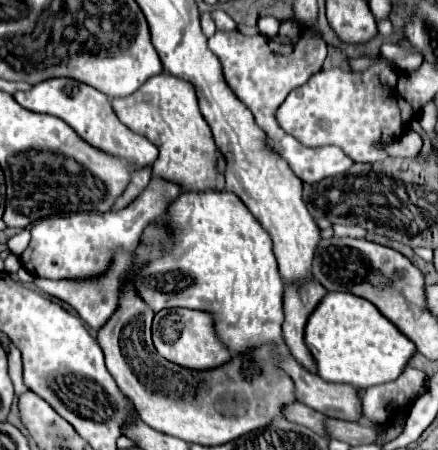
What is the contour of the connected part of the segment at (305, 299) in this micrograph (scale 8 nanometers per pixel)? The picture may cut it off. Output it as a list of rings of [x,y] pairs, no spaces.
[[[308,282],[304,288],[294,288],[286,286],[284,290],[284,324],[282,324],[282,334],[284,342],[294,356],[298,364],[308,368],[312,374],[316,372],[316,362],[304,344],[304,328],[310,318],[310,314],[316,310],[316,306],[322,302],[322,298],[328,294],[326,288],[320,286],[320,282]]]

